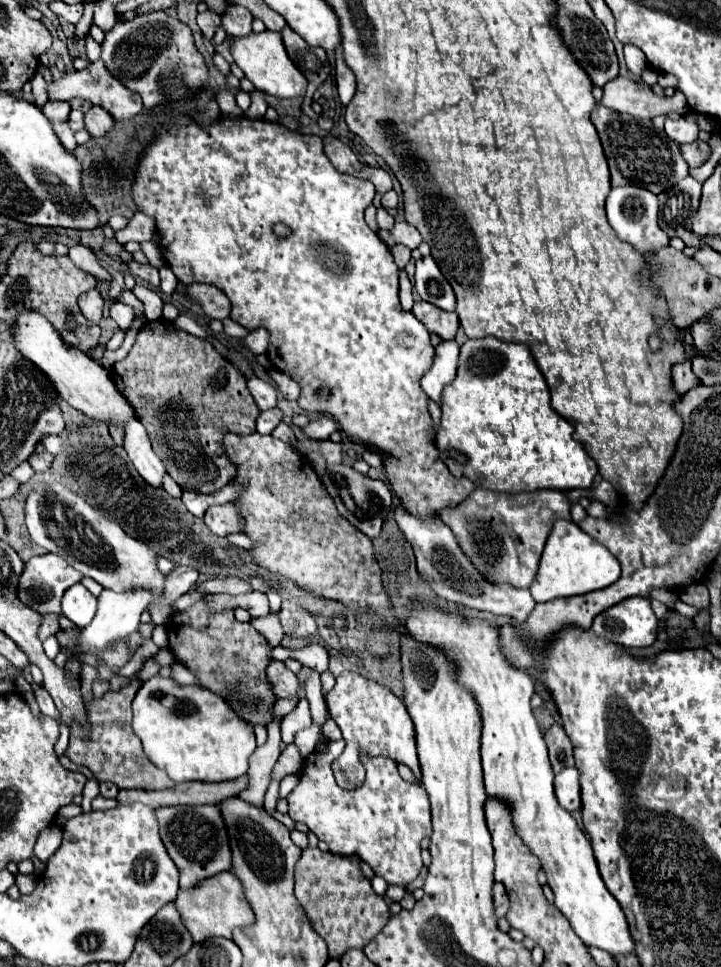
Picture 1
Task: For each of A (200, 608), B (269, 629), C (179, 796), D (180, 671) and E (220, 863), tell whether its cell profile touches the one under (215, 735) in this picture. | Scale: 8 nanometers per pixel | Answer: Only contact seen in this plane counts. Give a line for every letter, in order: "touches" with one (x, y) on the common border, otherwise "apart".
A: touches (226, 703)
B: apart
C: touches (212, 782)
D: touches (181, 684)
E: apart

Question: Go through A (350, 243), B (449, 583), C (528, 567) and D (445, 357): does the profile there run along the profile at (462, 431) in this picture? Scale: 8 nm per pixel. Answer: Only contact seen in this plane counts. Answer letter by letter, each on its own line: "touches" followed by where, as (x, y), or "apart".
A: touches (449, 469)
B: apart
C: touches (519, 492)
D: touches (455, 375)

